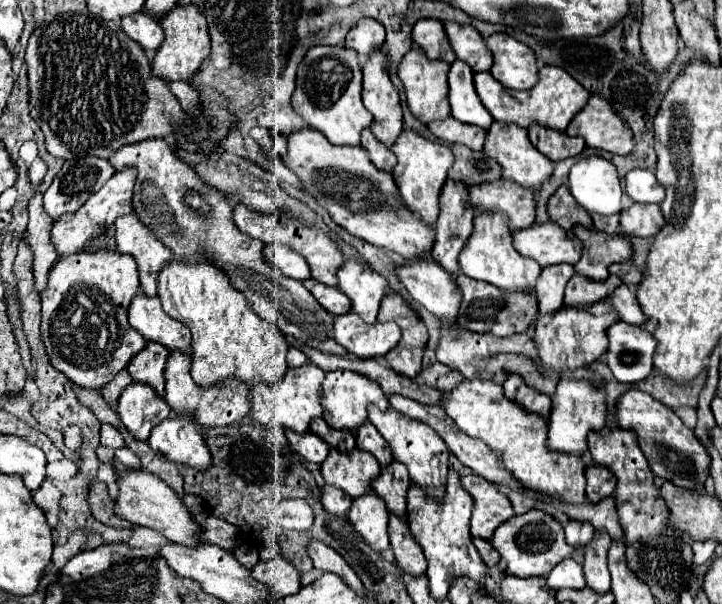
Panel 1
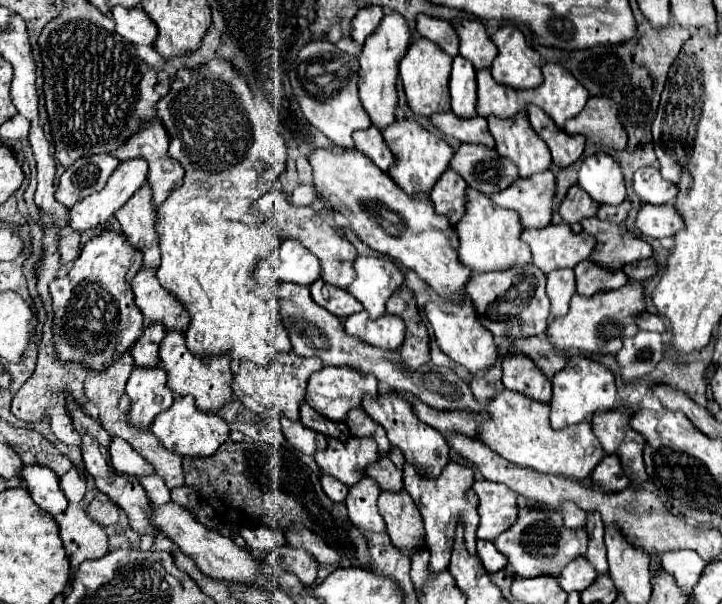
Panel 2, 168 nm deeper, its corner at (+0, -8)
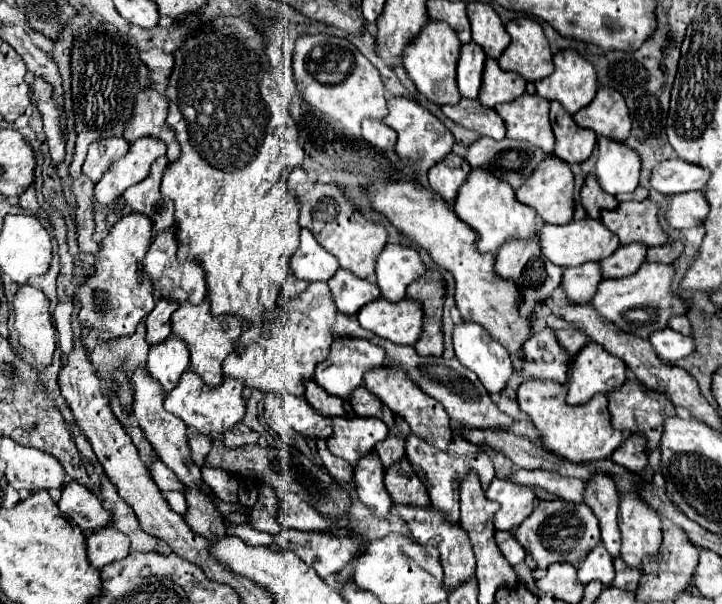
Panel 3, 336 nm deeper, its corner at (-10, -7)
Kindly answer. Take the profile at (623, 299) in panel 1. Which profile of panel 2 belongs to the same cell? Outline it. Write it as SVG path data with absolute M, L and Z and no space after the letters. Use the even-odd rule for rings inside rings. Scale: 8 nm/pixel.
M641 314L641 318L639 318L639 328L641 330L651 330L651 332L665 332L667 330L667 326L665 326L665 322L663 322L663 318L661 316L657 316L657 314Z

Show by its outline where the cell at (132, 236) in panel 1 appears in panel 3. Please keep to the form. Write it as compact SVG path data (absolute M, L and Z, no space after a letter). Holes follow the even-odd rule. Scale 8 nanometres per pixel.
M159 157L151 167L149 177L145 181L129 187L123 193L123 199L131 207L133 213L141 213L151 219L155 235L165 233L165 231L173 229L173 225L175 225L173 201L163 197L159 191L165 169L167 169L167 157Z

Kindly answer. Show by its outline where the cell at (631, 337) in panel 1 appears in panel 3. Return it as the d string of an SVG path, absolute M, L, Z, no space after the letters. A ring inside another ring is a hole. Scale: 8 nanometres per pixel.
M669 327L651 333L649 343L653 345L657 357L661 357L663 361L669 361L669 363L675 363L677 359L683 359L693 351L693 339L673 331Z

